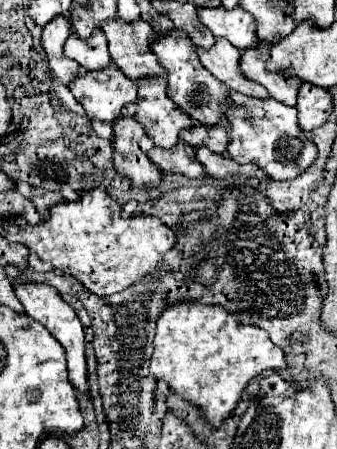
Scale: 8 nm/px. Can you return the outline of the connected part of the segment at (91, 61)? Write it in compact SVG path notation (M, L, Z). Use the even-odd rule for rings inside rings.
M95 31L95 35L91 35L87 41L79 39L73 33L65 43L65 55L69 59L77 61L87 71L97 71L97 69L103 69L111 63L107 39L105 39L103 31Z

